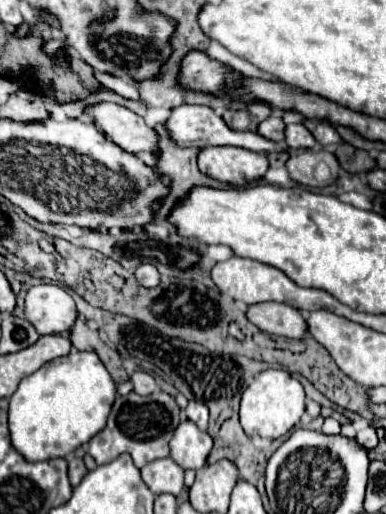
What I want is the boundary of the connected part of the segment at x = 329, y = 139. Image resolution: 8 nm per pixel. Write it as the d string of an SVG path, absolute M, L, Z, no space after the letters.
M305 120L305 126L309 128L309 132L315 136L315 140L317 140L321 146L329 146L329 144L341 142L341 136L337 134L337 130L335 130L329 122Z

